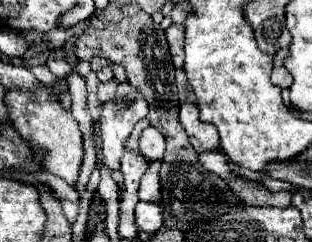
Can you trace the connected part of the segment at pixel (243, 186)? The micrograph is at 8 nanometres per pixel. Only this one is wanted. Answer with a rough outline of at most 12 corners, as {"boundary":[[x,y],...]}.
{"boundary":[[244,178],[228,180],[246,206],[292,204],[290,192],[270,192]]}

